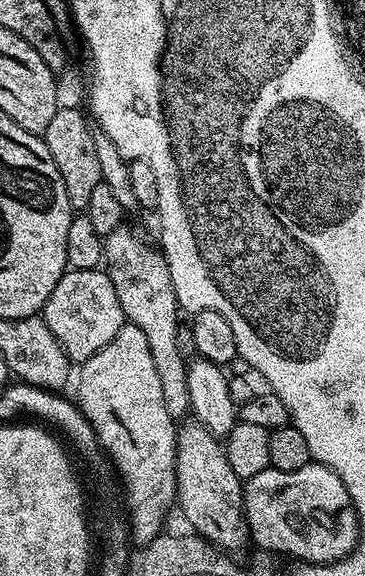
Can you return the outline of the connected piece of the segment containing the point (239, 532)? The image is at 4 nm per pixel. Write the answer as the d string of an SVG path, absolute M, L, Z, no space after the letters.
M190 421L190 426L181 426L177 432L177 497L176 505L181 506L181 514L190 522L192 529L202 538L213 542L226 552L237 552L244 542L250 541L249 527L245 521L245 495L243 480L235 476L231 464L227 464L225 447L219 441L218 435L213 434L200 422Z

